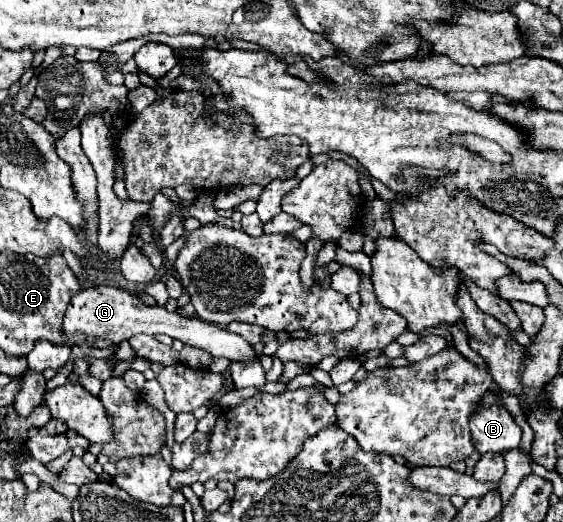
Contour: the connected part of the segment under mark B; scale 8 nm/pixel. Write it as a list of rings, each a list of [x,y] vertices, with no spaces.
[[[486,393],[484,399],[478,401],[476,411],[472,411],[470,431],[474,447],[482,455],[488,451],[504,453],[516,449],[522,437],[514,417],[502,409],[500,401],[492,393]]]

